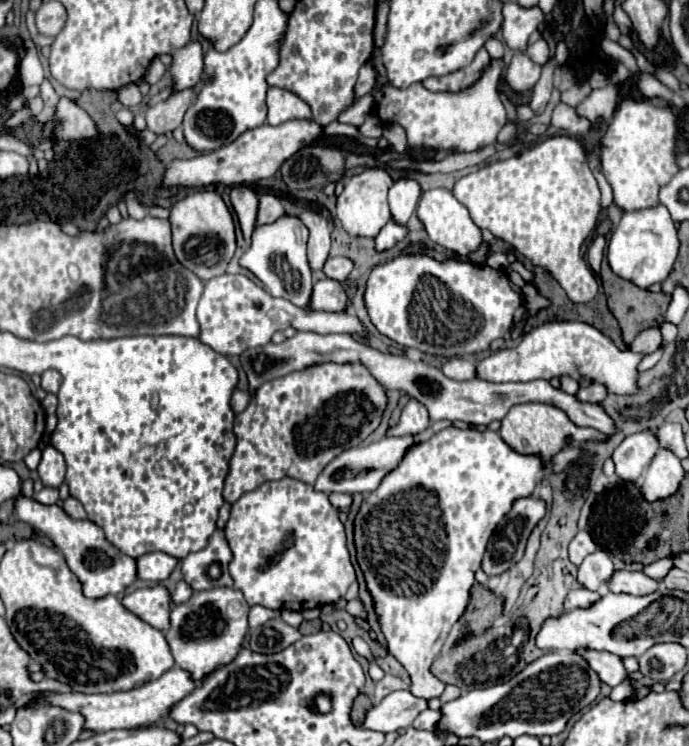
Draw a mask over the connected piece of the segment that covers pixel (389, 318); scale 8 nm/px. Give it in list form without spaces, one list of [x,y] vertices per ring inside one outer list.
[[[399,255],[397,259],[377,265],[367,281],[365,303],[377,331],[403,347],[415,347],[427,355],[463,357],[487,351],[491,341],[503,337],[511,327],[513,313],[521,305],[521,293],[511,287],[507,271],[491,269],[467,261],[439,263],[427,255]]]

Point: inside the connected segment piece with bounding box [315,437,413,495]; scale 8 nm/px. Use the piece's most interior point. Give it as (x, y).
(360, 469)

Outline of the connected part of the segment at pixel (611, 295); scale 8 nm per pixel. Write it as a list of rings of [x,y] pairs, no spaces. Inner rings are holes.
[[[607,261],[601,263],[599,277],[603,283],[603,291],[607,295],[609,311],[619,321],[623,333],[639,333],[641,325],[643,325],[643,329],[649,329],[649,327],[661,323],[663,311],[667,305],[667,297],[663,293],[649,293],[625,279],[617,277],[609,269]]]

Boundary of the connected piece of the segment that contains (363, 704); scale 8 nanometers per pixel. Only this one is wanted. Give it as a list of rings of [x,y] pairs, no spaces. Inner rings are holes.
[[[359,695],[357,699],[355,699],[355,703],[353,703],[353,711],[351,711],[351,721],[355,723],[355,727],[361,727],[363,725],[363,719],[365,719],[365,715],[367,715],[367,711],[373,707],[373,703],[371,703],[371,699],[367,697],[367,695]]]

